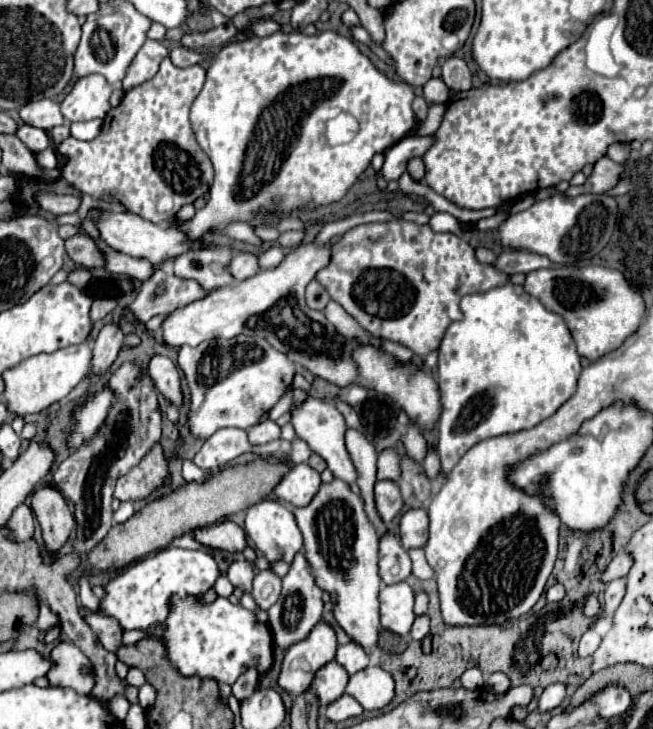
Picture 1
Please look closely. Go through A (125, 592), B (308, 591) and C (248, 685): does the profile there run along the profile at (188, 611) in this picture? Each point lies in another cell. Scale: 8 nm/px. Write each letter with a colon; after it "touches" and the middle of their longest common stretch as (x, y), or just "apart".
A: touches (168, 615)
B: touches (270, 634)
C: touches (245, 670)

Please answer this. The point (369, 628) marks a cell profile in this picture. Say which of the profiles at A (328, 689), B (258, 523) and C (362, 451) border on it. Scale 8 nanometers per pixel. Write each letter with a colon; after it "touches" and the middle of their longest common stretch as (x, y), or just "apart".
A: apart
B: touches (299, 528)
C: touches (366, 514)

